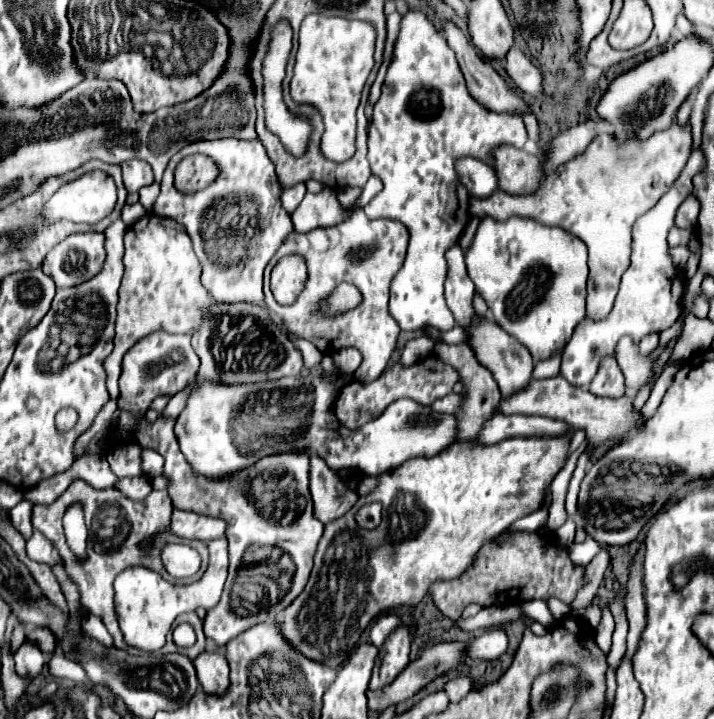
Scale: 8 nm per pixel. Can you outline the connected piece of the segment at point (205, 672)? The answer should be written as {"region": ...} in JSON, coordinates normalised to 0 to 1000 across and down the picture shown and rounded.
{"region":[[[289,904],[272,918],[277,946],[291,965],[314,965],[322,954],[322,926],[311,904]]]}

